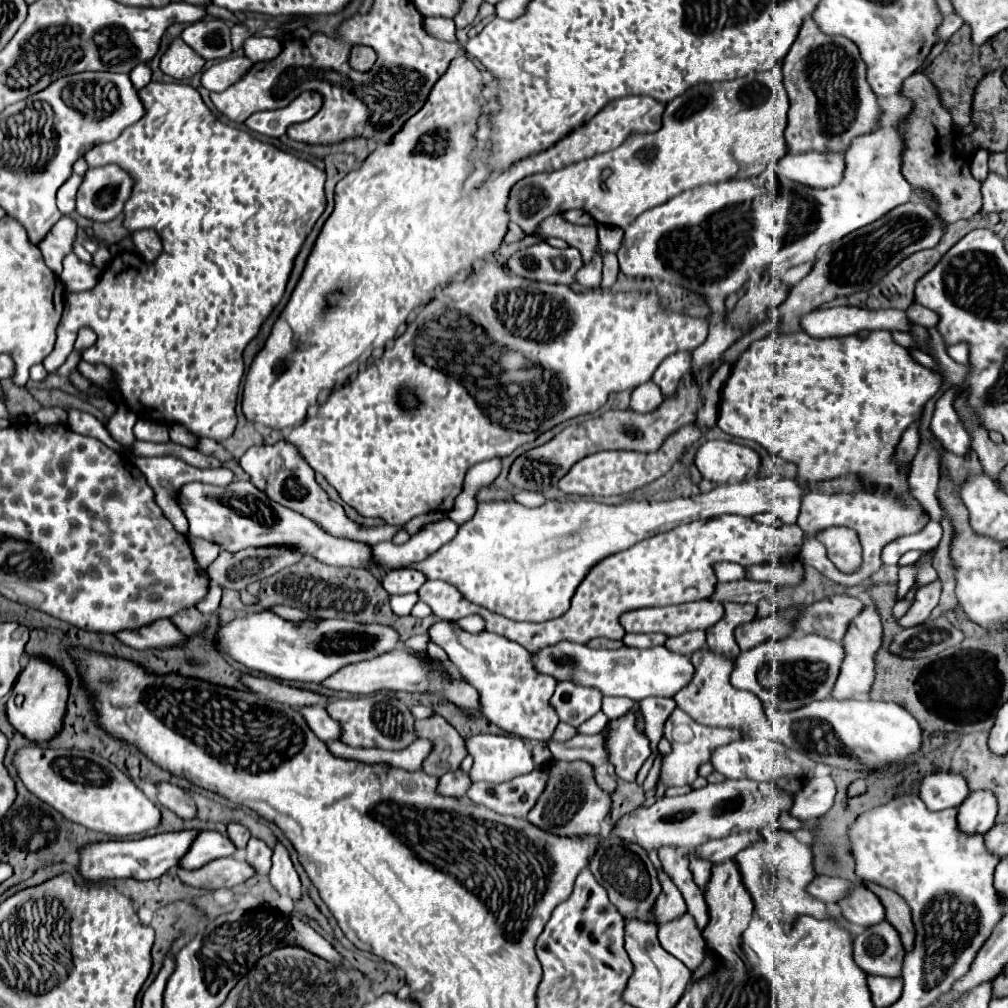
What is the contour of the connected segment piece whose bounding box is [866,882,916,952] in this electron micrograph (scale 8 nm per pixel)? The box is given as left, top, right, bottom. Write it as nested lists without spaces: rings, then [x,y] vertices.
[[[866,882],[866,884],[882,900],[882,904],[886,908],[886,920],[900,932],[900,940],[904,944],[904,950],[910,952],[912,950],[912,942],[916,938],[916,932],[914,932],[912,912],[908,908],[908,904],[896,892],[892,892],[888,888],[882,888],[882,886],[872,884],[872,882]]]

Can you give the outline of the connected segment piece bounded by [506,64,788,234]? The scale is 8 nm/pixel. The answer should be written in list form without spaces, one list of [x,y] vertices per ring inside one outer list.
[[[780,64],[768,72],[750,74],[746,78],[738,78],[730,82],[698,84],[666,104],[662,116],[662,128],[658,132],[632,136],[632,140],[628,138],[620,148],[610,150],[606,154],[580,160],[578,164],[566,166],[558,172],[534,174],[516,182],[516,186],[512,186],[512,192],[508,196],[508,206],[506,206],[508,216],[526,234],[534,232],[538,222],[550,216],[550,212],[566,212],[572,208],[580,208],[588,212],[600,224],[626,228],[642,212],[668,202],[670,198],[678,196],[684,190],[702,184],[750,178],[756,176],[762,166],[776,164],[786,154],[786,142],[784,142],[786,112],[788,112],[788,96],[782,84]]]

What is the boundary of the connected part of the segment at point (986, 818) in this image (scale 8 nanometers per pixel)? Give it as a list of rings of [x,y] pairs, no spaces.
[[[972,792],[958,808],[958,828],[964,834],[986,834],[994,826],[998,806],[992,792]]]

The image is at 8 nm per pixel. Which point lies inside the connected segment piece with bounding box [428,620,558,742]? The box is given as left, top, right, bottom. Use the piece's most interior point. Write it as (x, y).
(514, 696)

